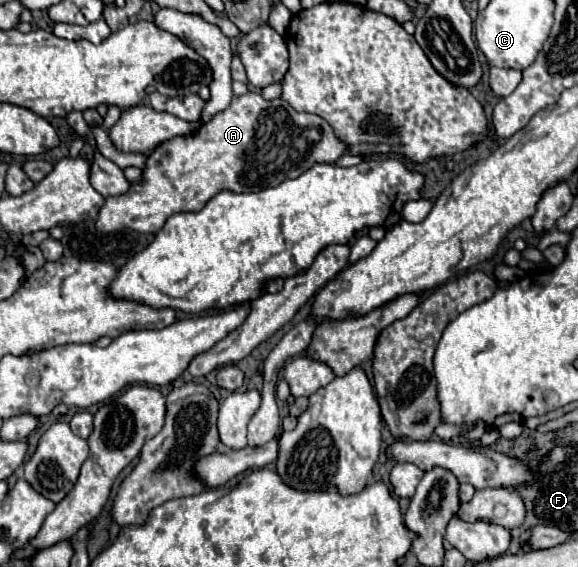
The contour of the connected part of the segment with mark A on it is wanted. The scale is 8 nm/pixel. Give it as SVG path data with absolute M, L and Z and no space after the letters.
M247 92L243 96L235 96L229 108L207 122L199 134L177 136L157 146L155 152L147 158L147 168L143 170L145 182L133 184L131 190L123 196L107 198L97 218L97 230L113 232L131 228L143 234L155 234L171 214L201 210L221 190L257 192L269 186L277 186L287 178L301 176L315 162L337 162L343 154L347 154L347 150L349 146L341 142L341 138L335 138L333 128L329 122L325 122L325 118L317 114L297 112L283 98L265 100L259 92Z

